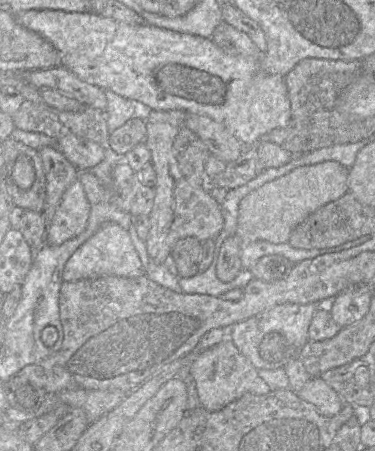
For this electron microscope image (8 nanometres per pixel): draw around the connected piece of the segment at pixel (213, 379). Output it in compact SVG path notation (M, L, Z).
M224 340L210 349L192 354L191 379L197 387L201 406L210 412L224 408L246 393L262 395L270 392L268 384L259 376L258 370L230 340Z

